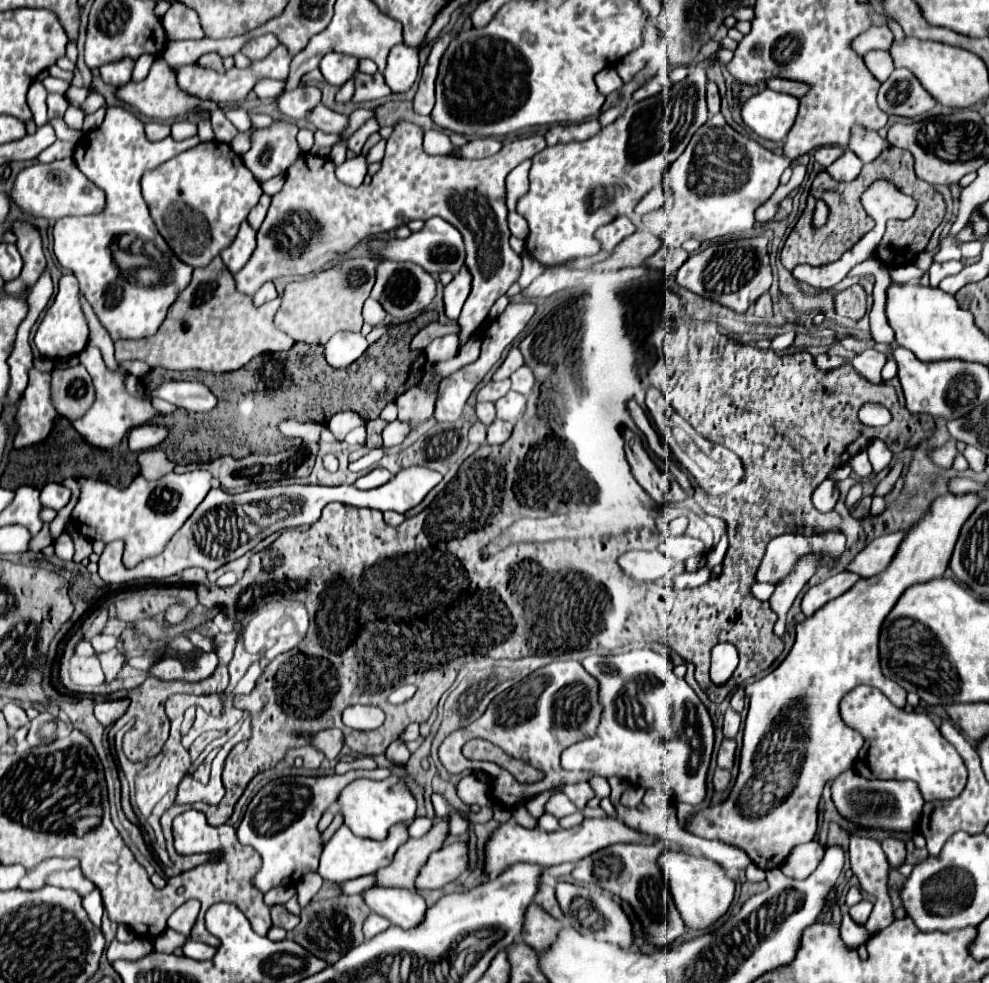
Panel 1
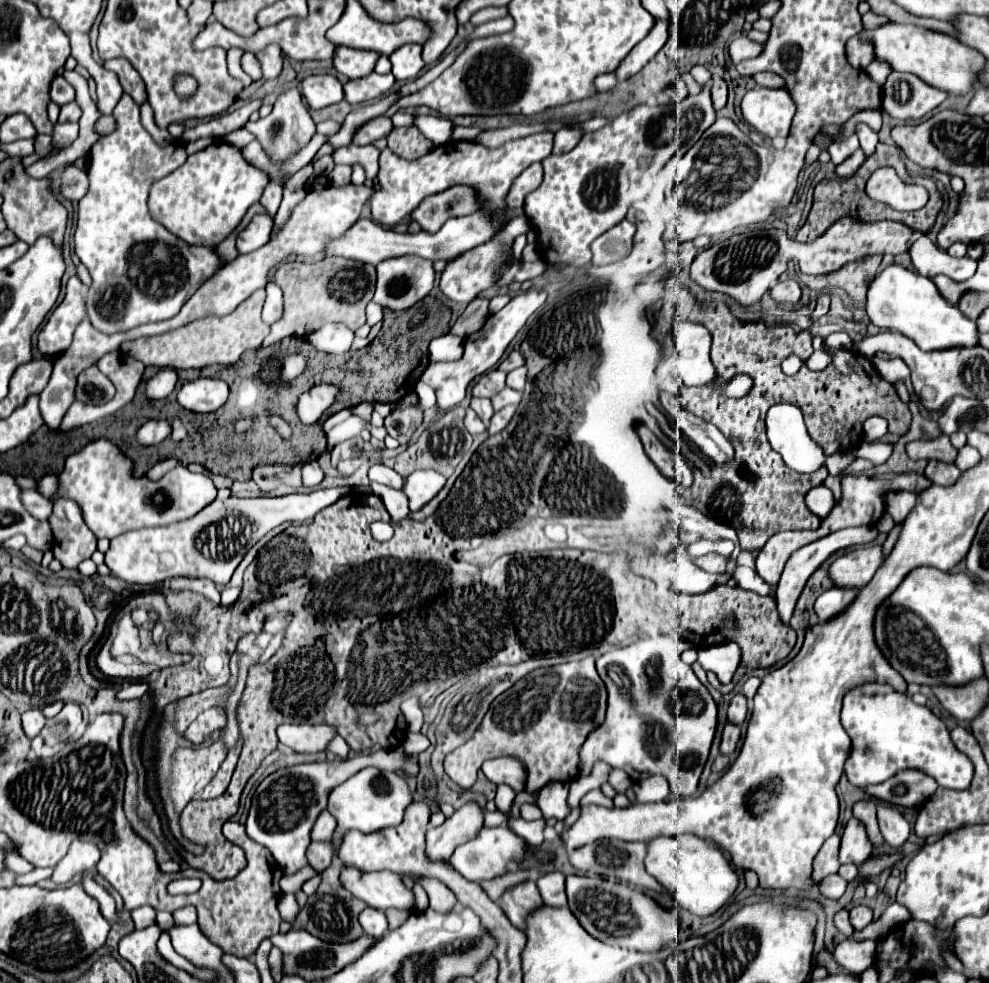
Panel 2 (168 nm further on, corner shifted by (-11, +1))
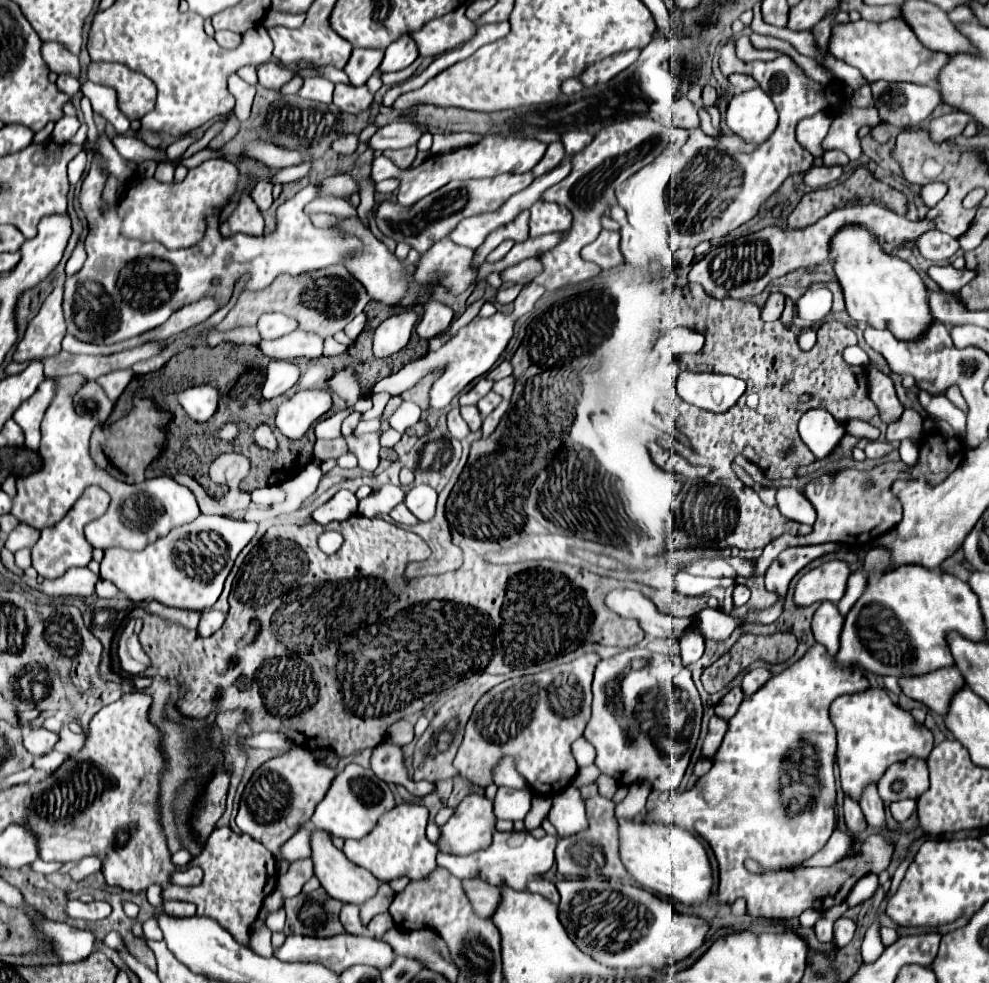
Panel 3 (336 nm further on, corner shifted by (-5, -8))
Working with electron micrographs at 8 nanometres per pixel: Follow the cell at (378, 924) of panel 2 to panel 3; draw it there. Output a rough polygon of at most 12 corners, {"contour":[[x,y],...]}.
{"contour":[[343,905],[341,923],[351,935],[365,935],[357,905]]}

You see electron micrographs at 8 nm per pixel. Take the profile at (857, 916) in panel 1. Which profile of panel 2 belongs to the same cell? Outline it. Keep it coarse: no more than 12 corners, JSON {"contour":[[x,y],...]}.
{"contour":[[853,906],[849,920],[855,930],[863,930],[873,920],[867,906]]}

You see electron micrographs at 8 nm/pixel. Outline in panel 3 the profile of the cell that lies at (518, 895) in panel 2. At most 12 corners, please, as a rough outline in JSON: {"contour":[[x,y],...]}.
{"contour":[[463,881],[473,909],[491,919],[501,891],[485,881]]}

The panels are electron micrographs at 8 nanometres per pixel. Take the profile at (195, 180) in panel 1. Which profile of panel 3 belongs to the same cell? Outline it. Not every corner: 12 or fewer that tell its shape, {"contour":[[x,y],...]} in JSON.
{"contour":[[227,159],[181,183],[133,181],[119,201],[125,237],[197,245],[207,213],[241,181]]}

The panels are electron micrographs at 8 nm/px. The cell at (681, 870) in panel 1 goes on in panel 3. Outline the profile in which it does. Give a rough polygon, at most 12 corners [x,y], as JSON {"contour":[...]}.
{"contour":[[621,821],[621,861],[683,905],[713,895],[703,843],[677,825]]}

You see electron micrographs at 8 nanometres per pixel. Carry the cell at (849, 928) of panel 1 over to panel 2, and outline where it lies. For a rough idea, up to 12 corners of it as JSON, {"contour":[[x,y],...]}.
{"contour":[[839,910],[833,924],[841,934],[851,936],[853,926],[849,922],[849,910]]}

